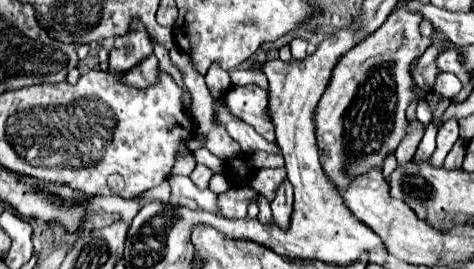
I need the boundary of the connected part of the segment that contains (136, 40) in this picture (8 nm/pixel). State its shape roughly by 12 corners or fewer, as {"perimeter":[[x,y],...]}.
{"perimeter":[[133,32],[115,38],[109,68],[127,72],[151,52],[149,32]]}

